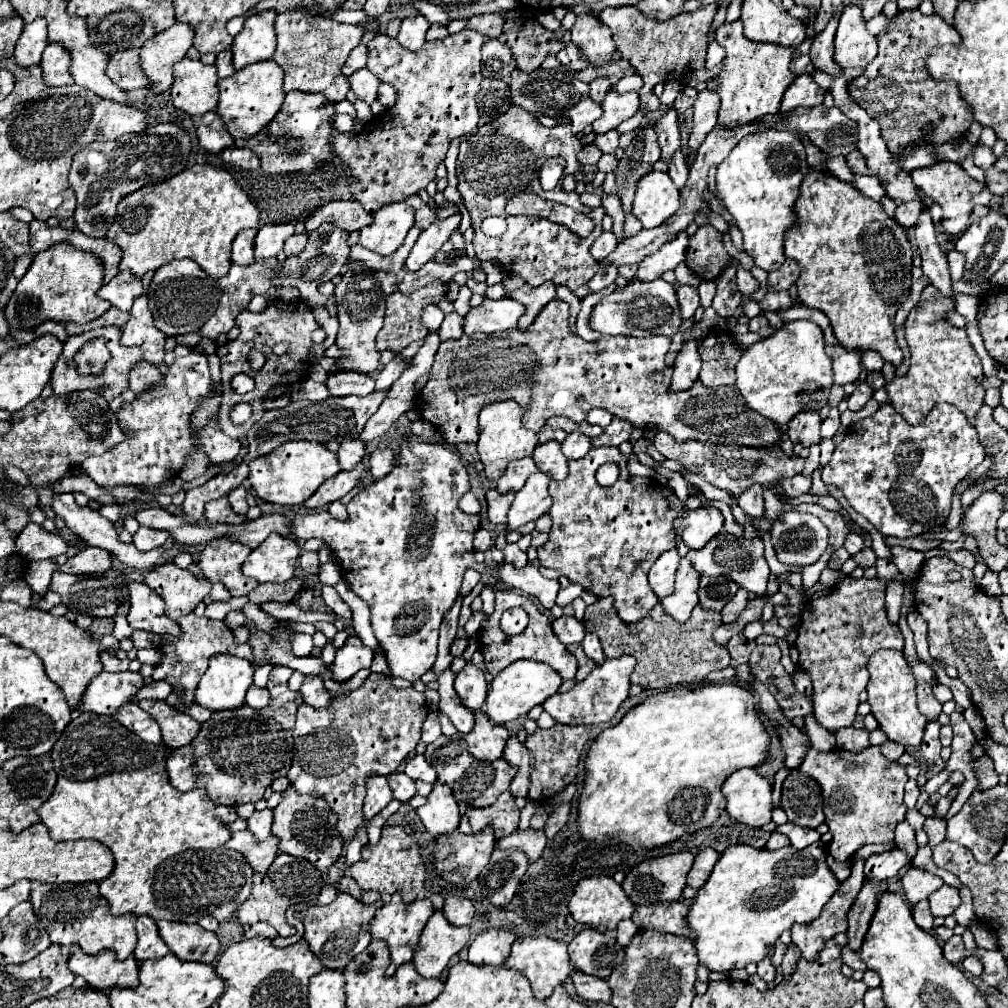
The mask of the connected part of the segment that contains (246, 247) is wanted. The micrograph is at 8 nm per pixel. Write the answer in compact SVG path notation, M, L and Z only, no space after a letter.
M258 227L242 229L240 235L232 243L232 263L252 263L254 261L254 237L258 233Z

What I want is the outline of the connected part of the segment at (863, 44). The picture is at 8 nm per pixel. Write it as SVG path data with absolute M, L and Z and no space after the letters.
M848 5L844 9L834 43L836 43L834 61L842 69L866 67L866 63L870 63L878 55L876 37L872 37L866 31L862 11L858 11L858 7L854 5Z

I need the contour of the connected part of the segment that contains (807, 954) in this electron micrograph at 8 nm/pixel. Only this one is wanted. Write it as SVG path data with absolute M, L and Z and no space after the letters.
M856 859L852 865L850 879L846 879L840 885L840 889L832 895L818 921L814 921L810 927L798 927L798 925L792 927L792 943L802 951L802 957L806 961L816 961L826 941L832 939L836 933L848 929L846 913L854 903L858 891L862 889L862 875L864 875L864 859Z

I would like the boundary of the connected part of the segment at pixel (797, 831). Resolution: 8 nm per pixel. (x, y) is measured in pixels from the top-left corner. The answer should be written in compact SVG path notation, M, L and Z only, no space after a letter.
M794 823L780 825L776 831L778 831L778 833L784 833L784 835L788 835L788 839L792 841L792 845L794 845L796 849L808 847L808 845L812 845L812 843L816 843L816 841L820 839L818 831L814 831L814 829L808 829L808 827L798 827L798 825L794 825Z

